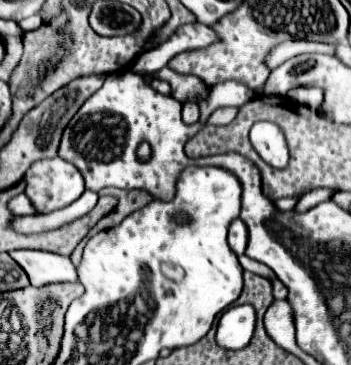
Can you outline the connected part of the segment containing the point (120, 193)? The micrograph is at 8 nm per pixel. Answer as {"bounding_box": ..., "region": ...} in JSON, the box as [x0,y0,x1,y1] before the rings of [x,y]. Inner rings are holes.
{"bounding_box":[72,188,152,265],"region":[[[104,188],[102,192],[98,192],[98,194],[106,194],[106,196],[114,196],[114,198],[118,198],[118,204],[116,204],[116,208],[108,214],[108,216],[104,216],[87,234],[86,237],[78,244],[75,250],[72,252],[72,262],[79,265],[82,259],[83,248],[85,247],[88,240],[98,232],[102,230],[106,230],[108,228],[112,228],[112,226],[116,226],[116,224],[120,224],[128,214],[132,214],[134,210],[138,210],[140,206],[146,206],[150,200],[152,200],[152,196],[150,194],[146,194],[146,192],[142,192],[142,190],[118,190],[118,188]]]}

